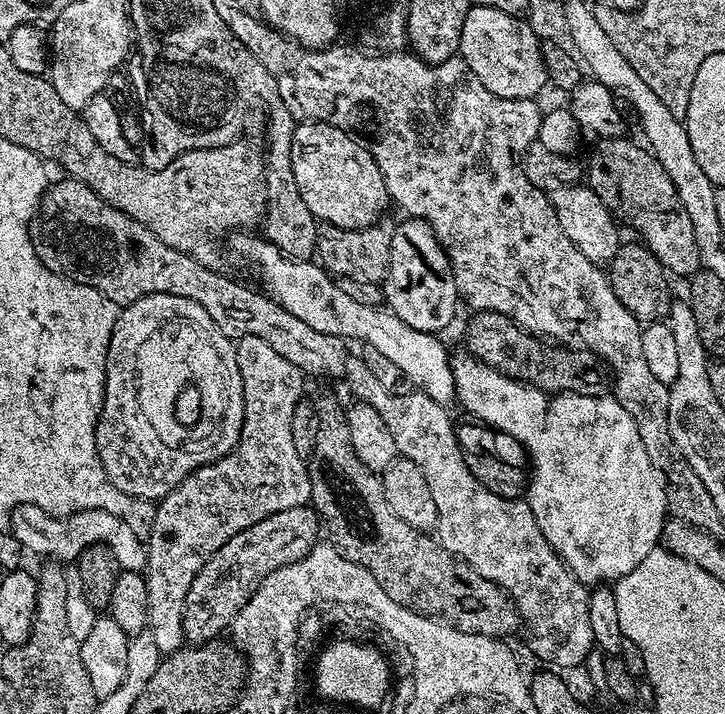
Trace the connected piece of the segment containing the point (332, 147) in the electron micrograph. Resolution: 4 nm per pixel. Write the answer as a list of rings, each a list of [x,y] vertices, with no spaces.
[[[300,122],[293,127],[290,137],[292,143],[292,180],[296,183],[295,195],[306,202],[310,214],[317,221],[333,224],[339,228],[369,228],[381,219],[384,207],[389,207],[388,191],[382,170],[374,162],[367,147],[355,136],[338,130],[329,124]]]

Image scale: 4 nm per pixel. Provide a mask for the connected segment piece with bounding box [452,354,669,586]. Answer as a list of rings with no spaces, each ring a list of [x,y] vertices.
[[[471,354],[453,355],[452,373],[456,400],[468,411],[467,415],[518,438],[528,453],[528,505],[538,522],[538,530],[542,530],[546,542],[550,542],[577,580],[585,586],[621,580],[646,554],[657,551],[664,535],[664,521],[669,519],[664,480],[650,466],[634,418],[626,414],[615,398],[608,394],[579,396],[573,392],[543,392],[533,384],[524,384],[483,364]]]

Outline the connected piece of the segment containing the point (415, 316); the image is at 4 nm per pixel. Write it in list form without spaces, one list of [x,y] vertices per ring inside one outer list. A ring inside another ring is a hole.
[[[404,218],[400,225],[397,223],[393,227],[392,241],[390,242],[390,262],[388,263],[388,272],[382,281],[382,289],[383,303],[388,311],[398,318],[402,318],[402,322],[406,322],[406,326],[414,326],[414,330],[440,334],[443,333],[443,328],[455,318],[458,297],[454,286],[452,264],[448,260],[444,248],[438,242],[434,230],[426,221]]]

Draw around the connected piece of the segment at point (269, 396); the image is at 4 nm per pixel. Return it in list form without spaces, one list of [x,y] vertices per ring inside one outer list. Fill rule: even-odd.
[[[244,336],[235,341],[238,374],[242,374],[242,394],[244,395],[244,421],[238,442],[221,460],[214,464],[204,464],[189,472],[187,478],[170,494],[156,504],[156,513],[152,529],[146,537],[148,550],[148,625],[154,634],[154,642],[161,654],[177,652],[185,643],[182,630],[182,614],[186,594],[190,590],[190,582],[206,566],[206,562],[234,534],[246,530],[246,526],[254,526],[254,522],[262,522],[270,514],[278,514],[278,510],[290,510],[294,506],[308,504],[312,498],[312,487],[308,477],[310,468],[305,457],[298,454],[294,446],[294,410],[305,395],[305,373],[298,366],[286,362],[270,342],[262,342],[262,338]]]

